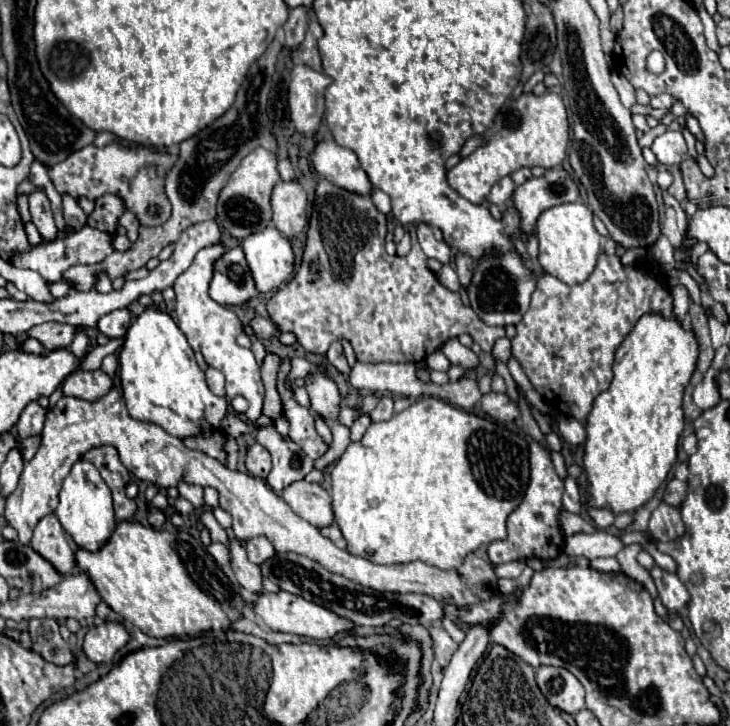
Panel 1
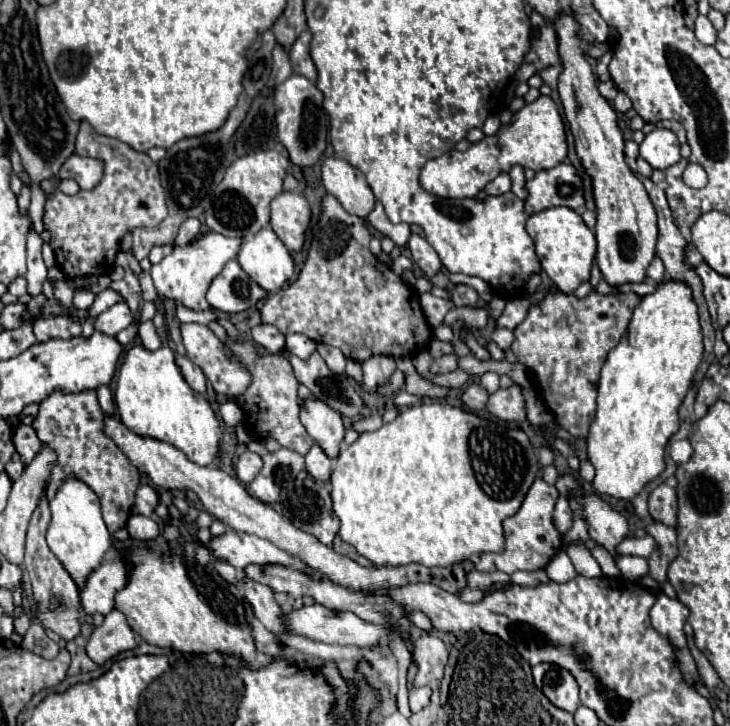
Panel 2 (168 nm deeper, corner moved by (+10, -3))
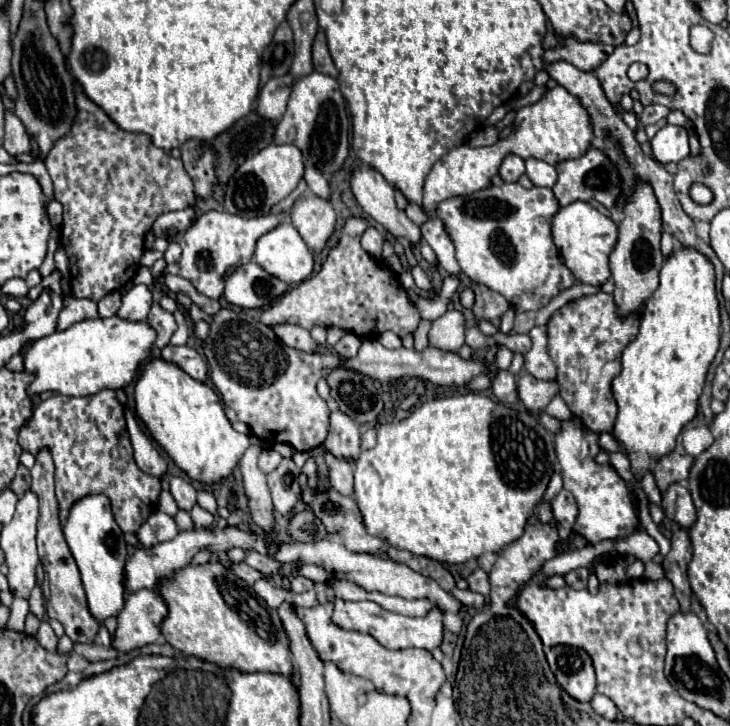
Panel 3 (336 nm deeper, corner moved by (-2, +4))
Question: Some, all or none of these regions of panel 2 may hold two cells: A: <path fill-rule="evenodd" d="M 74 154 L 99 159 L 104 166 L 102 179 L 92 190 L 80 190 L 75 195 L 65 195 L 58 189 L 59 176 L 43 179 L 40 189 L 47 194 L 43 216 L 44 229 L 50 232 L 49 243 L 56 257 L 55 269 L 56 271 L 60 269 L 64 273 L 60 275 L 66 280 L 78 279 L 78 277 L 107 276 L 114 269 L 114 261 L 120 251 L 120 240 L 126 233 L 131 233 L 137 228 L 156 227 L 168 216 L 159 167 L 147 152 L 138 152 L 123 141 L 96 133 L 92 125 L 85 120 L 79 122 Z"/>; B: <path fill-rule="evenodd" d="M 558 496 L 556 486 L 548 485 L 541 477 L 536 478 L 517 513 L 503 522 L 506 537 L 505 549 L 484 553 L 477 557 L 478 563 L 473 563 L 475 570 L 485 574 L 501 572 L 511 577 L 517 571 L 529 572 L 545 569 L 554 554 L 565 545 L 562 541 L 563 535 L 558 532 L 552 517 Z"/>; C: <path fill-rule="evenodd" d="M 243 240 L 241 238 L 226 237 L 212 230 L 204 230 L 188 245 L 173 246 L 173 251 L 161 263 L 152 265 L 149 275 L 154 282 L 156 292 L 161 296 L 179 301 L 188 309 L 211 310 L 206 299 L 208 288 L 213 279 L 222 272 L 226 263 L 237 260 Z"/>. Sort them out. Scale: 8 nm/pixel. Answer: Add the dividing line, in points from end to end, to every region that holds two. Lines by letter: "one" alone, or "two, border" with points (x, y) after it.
A: one
B: one
C: one

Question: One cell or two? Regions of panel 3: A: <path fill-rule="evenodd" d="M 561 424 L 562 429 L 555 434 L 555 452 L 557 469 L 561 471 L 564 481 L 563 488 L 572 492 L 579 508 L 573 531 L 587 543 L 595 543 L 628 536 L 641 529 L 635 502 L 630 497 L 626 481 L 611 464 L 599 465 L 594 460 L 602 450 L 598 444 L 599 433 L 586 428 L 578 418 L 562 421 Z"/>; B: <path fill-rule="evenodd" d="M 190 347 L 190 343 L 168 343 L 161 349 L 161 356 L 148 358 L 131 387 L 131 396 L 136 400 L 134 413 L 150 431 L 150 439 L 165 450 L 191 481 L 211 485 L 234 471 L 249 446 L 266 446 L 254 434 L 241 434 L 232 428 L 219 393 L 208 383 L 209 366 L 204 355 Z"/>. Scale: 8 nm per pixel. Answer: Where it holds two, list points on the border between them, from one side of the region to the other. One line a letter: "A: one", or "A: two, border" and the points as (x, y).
A: one
B: two, border (159, 356), (173, 361), (195, 379), (207, 382)

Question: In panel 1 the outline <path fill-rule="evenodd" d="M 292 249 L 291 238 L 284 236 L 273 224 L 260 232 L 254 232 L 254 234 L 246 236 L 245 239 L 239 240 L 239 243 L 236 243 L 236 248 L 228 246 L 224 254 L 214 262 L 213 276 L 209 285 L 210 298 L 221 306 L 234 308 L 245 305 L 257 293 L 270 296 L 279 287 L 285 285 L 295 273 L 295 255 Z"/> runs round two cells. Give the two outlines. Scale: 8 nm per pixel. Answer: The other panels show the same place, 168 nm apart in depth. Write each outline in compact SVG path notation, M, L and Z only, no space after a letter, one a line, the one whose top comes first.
M273 224L260 232L254 232L254 234L246 236L245 239L239 240L239 244L243 248L246 262L250 267L257 293L270 296L293 277L295 255L291 246L291 238L284 236Z
M236 243L236 248L228 249L214 262L213 276L209 285L209 296L221 306L234 308L245 305L257 294L256 285L250 272L250 267L246 262L243 248Z

